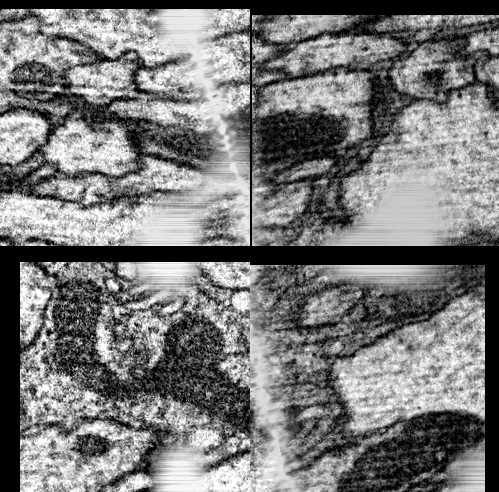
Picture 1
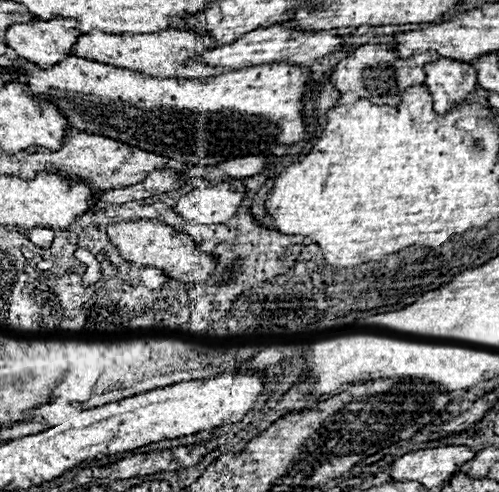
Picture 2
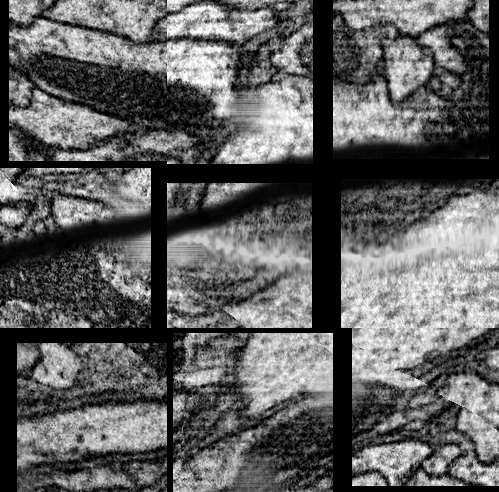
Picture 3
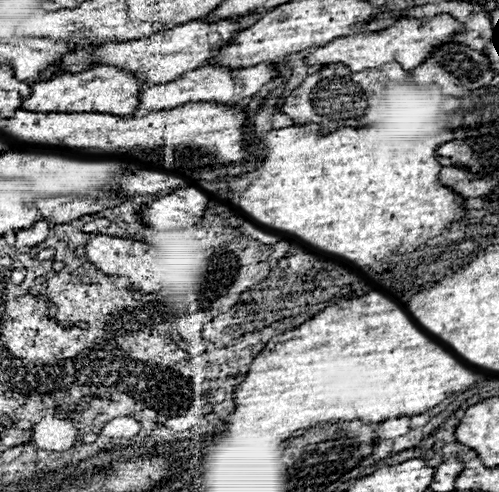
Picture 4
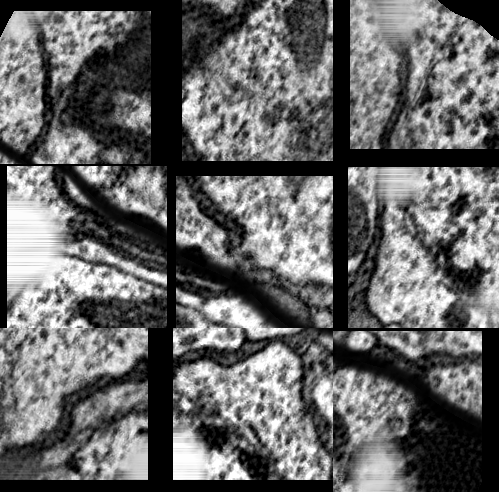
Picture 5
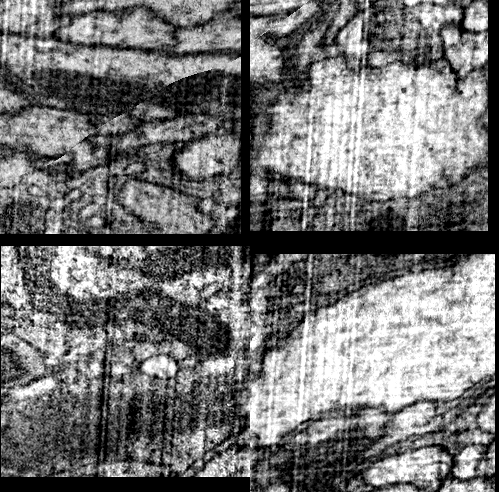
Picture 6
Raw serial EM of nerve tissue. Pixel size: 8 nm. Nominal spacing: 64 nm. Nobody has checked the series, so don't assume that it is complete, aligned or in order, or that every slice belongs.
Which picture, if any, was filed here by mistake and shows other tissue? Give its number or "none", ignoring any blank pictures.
5

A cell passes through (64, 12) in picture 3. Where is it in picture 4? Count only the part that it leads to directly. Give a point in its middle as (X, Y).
(99, 90)

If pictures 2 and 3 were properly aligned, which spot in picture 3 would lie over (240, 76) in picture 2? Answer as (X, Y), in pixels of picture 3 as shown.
(187, 46)

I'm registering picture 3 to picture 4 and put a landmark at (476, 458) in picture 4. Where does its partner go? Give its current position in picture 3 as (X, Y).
(468, 445)

